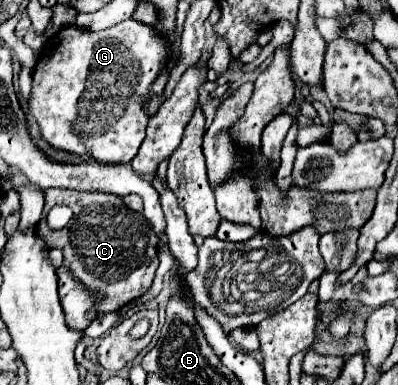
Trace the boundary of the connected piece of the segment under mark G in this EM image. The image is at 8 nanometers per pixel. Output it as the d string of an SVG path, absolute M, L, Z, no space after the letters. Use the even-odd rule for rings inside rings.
M126 19L104 31L86 31L76 25L62 27L42 47L32 75L30 111L40 125L40 133L50 145L70 153L90 155L100 163L132 161L144 141L144 129L150 119L142 107L142 95L156 81L156 73L164 69L168 53L172 53L172 45L156 29L134 19Z

